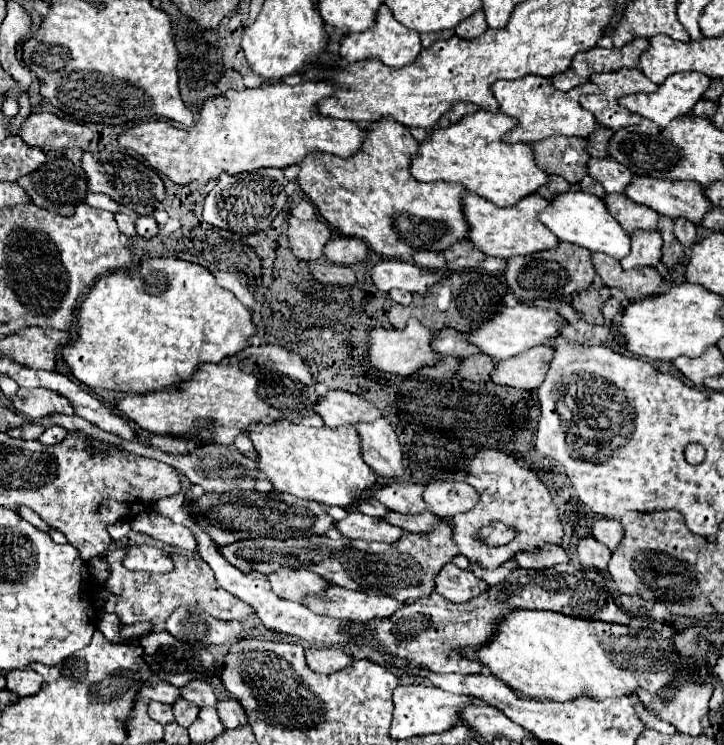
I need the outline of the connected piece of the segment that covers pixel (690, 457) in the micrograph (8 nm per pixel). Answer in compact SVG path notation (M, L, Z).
M692 443L685 448L684 455L687 462L697 465L704 460L705 450L700 444Z

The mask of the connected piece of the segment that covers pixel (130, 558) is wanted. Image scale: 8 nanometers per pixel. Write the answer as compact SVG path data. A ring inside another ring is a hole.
M130 545L122 565L130 571L170 571L172 569L172 555L154 545Z

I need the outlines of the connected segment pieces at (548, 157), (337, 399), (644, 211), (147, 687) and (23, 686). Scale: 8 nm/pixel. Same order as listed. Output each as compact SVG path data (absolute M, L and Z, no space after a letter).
M548 137L544 141L538 141L532 145L532 151L534 151L534 159L536 159L536 165L546 171L546 173L556 173L556 175L562 175L568 183L578 183L586 173L586 163L590 159L590 155L586 153L586 139L580 139L580 137Z
M326 391L326 395L322 395L314 405L314 411L322 417L326 427L376 421L382 417L382 413L372 403L348 391Z
M608 193L604 197L604 205L608 205L612 217L616 217L620 227L628 233L636 229L656 229L658 213L648 209L646 205L638 205L630 201L622 193Z
M150 677L150 681L146 681L138 693L138 697L146 697L150 701L160 701L160 703L168 703L172 705L178 697L180 697L180 689L166 683L166 681L160 681L158 677Z
M14 669L14 671L8 671L6 673L6 681L8 681L8 689L12 693L16 693L18 697L34 695L42 687L42 677L36 671L32 671L32 669Z

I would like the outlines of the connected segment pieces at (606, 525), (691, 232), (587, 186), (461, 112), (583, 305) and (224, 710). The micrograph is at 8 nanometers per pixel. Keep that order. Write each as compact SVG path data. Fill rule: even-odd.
M600 519L592 525L592 537L604 543L610 551L614 551L624 537L624 529L616 519Z
M678 217L678 219L674 219L674 235L676 235L676 239L688 249L688 247L694 245L696 225L690 223L690 221L684 219L684 217Z
M586 175L586 177L584 177L584 179L582 179L578 185L580 185L580 189L582 189L582 191L592 193L592 195L596 195L596 197L600 197L600 199L606 195L604 187L602 187L602 185L600 185L596 179L592 179L590 175Z
M456 103L456 105L452 105L452 109L450 109L448 115L440 117L438 125L440 127L448 127L448 125L460 121L464 115L470 115L470 113L476 113L476 111L478 111L478 105L472 105L472 103Z
M588 287L586 291L580 291L578 295L572 297L572 307L592 325L602 325L604 317L602 317L602 303L610 297L610 289L608 287Z
M236 699L218 701L216 711L218 711L218 717L220 717L220 721L222 721L222 725L224 725L226 729L236 729L236 727L248 723L246 711L242 709L242 705L240 705Z

